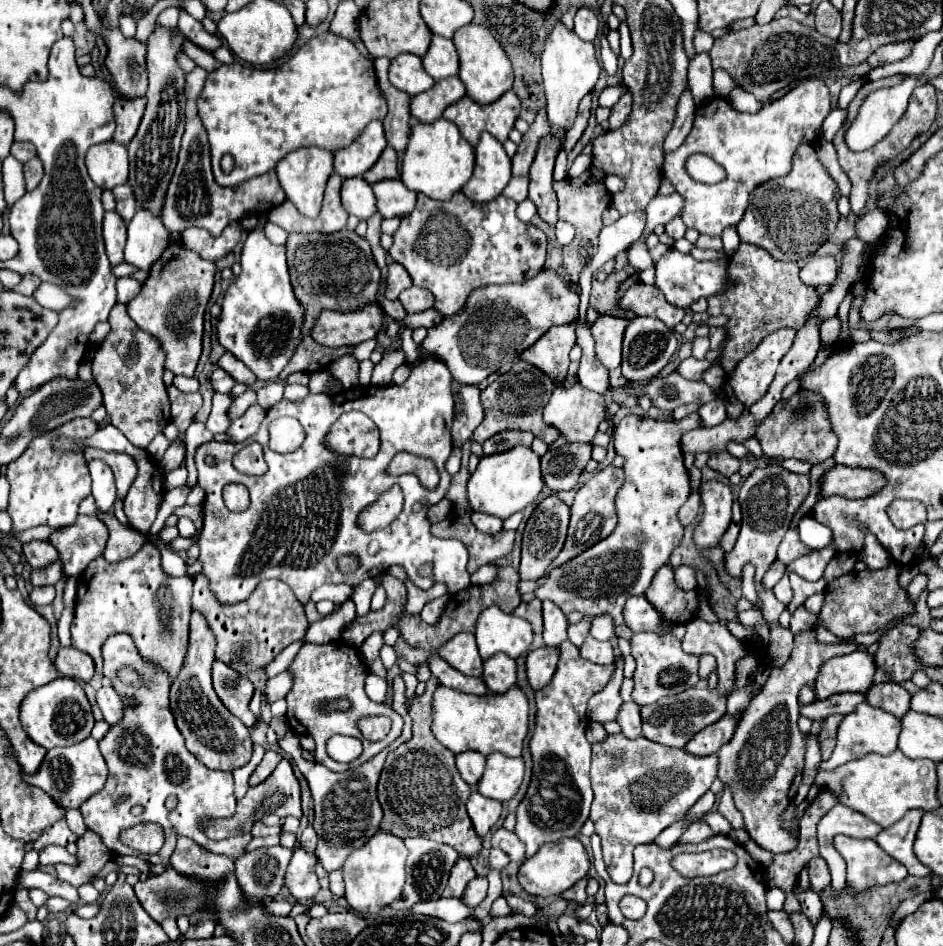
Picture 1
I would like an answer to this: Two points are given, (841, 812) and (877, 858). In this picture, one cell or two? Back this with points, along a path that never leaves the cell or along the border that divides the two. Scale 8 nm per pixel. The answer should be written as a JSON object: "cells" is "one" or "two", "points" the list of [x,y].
{"cells":"two","points":[[847,886],[847,864],[843,856],[839,855],[839,852],[835,849],[834,838],[839,835],[846,835],[857,839],[875,839]]}

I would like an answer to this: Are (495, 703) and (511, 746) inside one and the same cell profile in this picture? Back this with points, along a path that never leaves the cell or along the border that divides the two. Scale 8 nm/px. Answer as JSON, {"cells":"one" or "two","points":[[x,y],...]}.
{"cells":"one","points":[[504,732]]}

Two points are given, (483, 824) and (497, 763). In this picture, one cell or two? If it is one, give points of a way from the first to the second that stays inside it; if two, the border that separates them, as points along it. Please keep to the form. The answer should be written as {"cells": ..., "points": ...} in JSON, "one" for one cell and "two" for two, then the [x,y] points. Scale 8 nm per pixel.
{"cells":"two","points":[[476,788],[477,791],[480,792],[480,794],[483,794],[488,798],[493,798],[494,800],[503,803]]}

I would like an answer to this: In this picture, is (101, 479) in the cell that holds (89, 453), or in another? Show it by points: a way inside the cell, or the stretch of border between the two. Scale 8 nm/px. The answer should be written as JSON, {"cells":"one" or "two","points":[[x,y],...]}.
{"cells":"two","points":[[87,463],[90,463],[92,460],[95,459],[100,459],[105,461],[105,463],[107,463],[107,465],[111,467],[115,478],[117,497]]}

